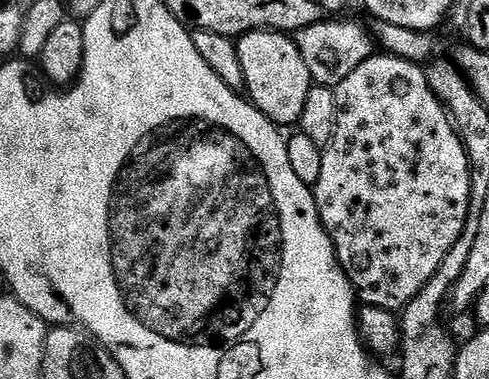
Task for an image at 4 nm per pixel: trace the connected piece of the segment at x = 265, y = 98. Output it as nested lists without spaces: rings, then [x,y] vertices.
[[[256,31],[242,35],[236,45],[249,102],[282,128],[300,124],[307,93],[315,84],[311,73],[307,73],[307,65],[303,65],[296,42],[279,31]]]

